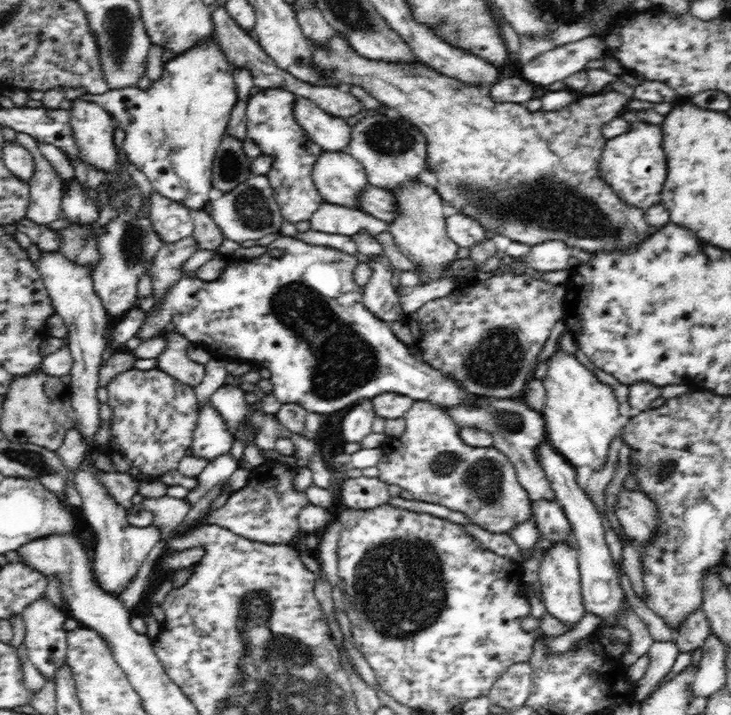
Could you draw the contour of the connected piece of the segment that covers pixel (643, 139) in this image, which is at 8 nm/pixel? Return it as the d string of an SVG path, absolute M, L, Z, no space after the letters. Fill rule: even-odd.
M634 122L626 134L607 139L599 162L599 176L626 204L642 211L660 205L666 180L666 156L662 150L662 130L656 124Z

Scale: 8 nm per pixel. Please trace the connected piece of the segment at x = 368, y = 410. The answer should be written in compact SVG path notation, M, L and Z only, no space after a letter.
M364 399L344 411L342 420L342 434L348 442L360 442L364 436L372 432L375 412L371 399Z

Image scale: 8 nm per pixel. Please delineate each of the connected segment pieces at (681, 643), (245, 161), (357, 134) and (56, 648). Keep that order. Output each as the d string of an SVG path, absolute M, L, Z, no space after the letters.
M701 608L694 609L676 628L676 645L680 652L691 652L696 648L703 649L706 639L711 634L706 613Z
M225 132L215 152L212 184L224 193L234 190L238 184L254 175L250 171L253 158L245 155L242 143L242 140Z
M378 113L365 116L351 126L347 152L362 164L371 185L392 190L408 181L417 181L420 172L429 170L426 164L426 149L425 137L412 123L392 113Z
M45 596L31 602L21 613L25 624L25 646L30 662L46 679L55 677L56 671L66 665L67 660L67 632L63 628L67 614L64 609L57 608Z

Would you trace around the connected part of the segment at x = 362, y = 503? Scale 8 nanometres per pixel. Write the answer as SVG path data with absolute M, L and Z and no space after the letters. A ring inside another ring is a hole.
M360 476L341 483L338 504L353 509L368 510L382 506L391 500L388 484L378 477Z

